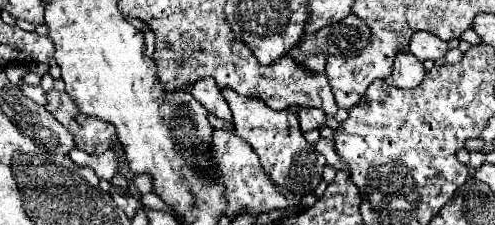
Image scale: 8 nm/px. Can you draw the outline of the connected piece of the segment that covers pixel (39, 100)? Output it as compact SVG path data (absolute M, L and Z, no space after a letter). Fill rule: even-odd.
M19 85L19 89L21 89L21 93L25 95L25 97L29 97L31 101L35 101L37 105L43 105L45 103L45 91L41 89L41 87L31 87L31 85Z

